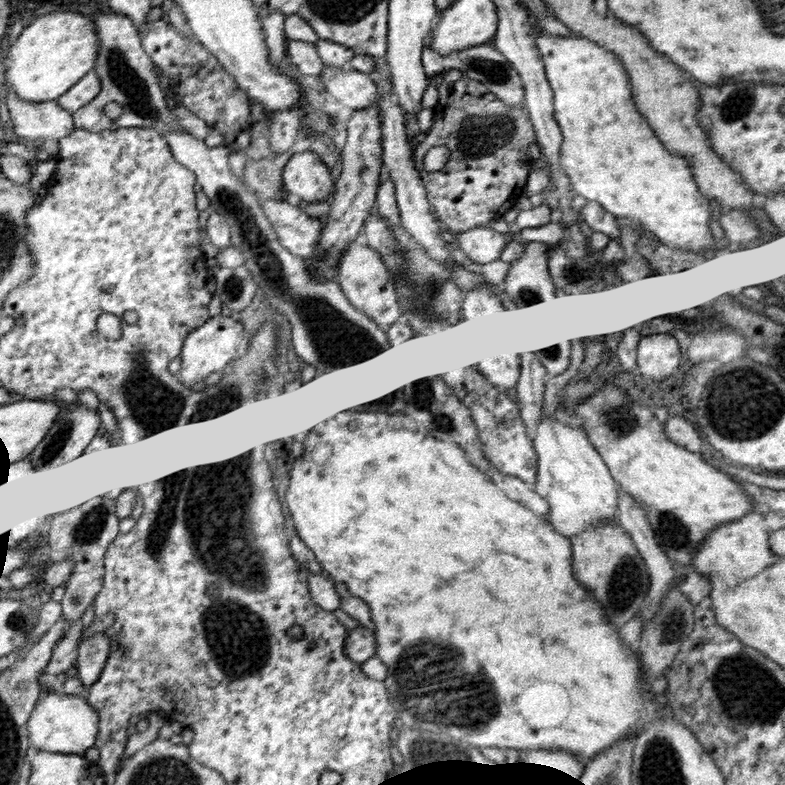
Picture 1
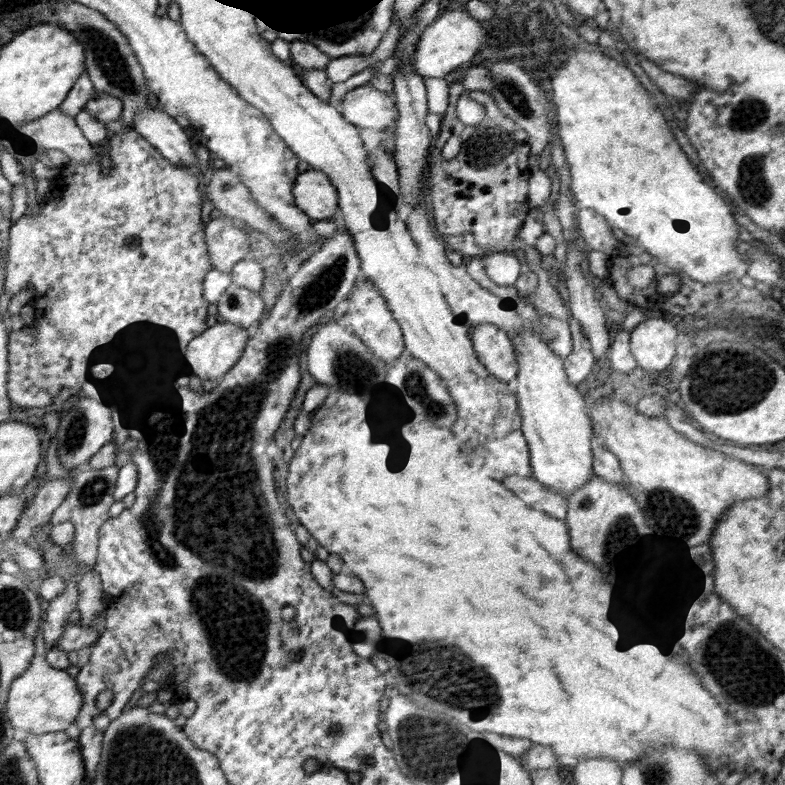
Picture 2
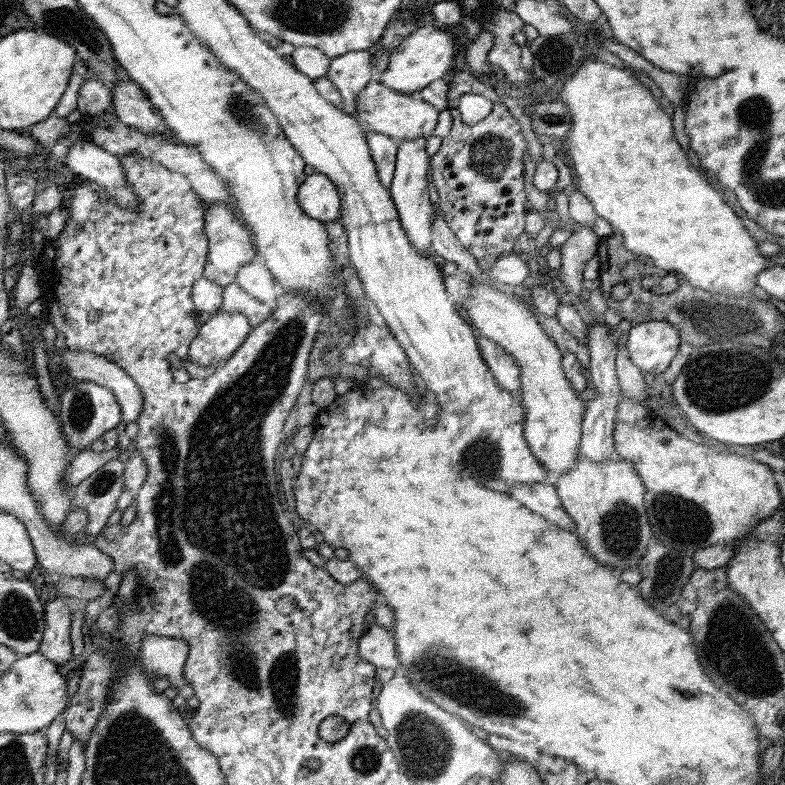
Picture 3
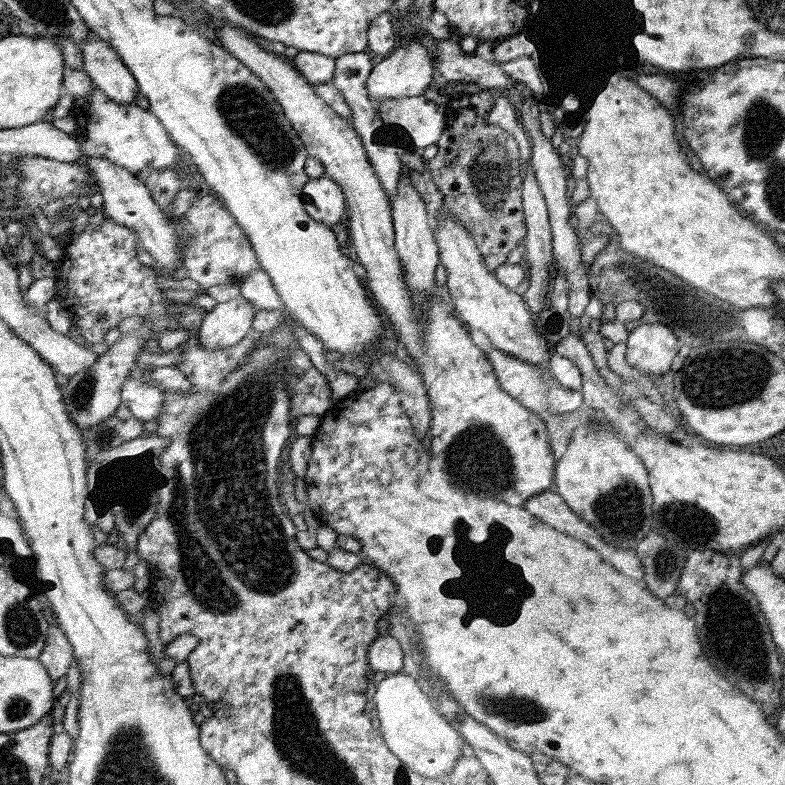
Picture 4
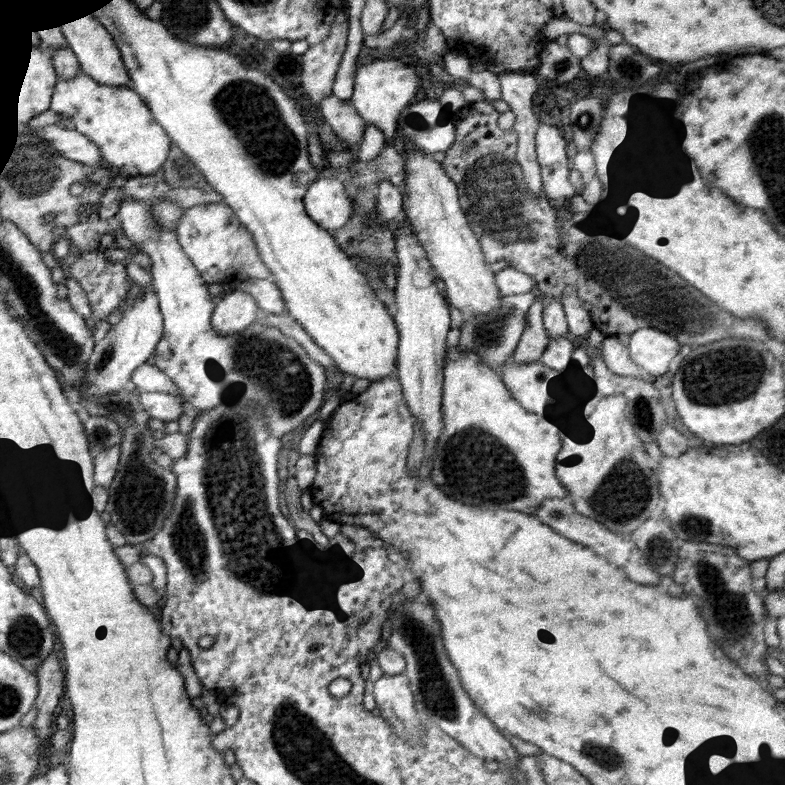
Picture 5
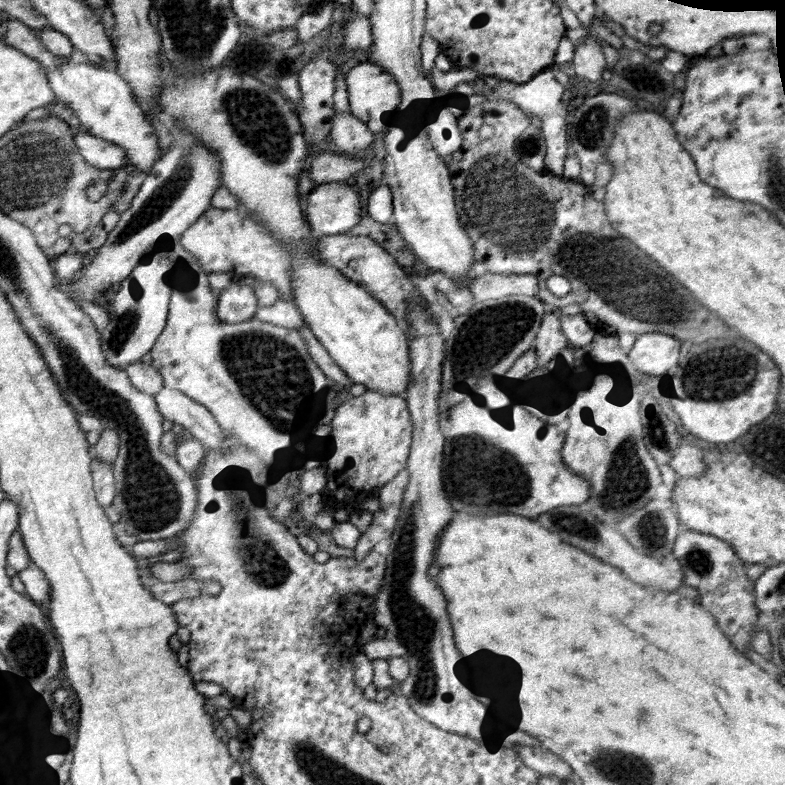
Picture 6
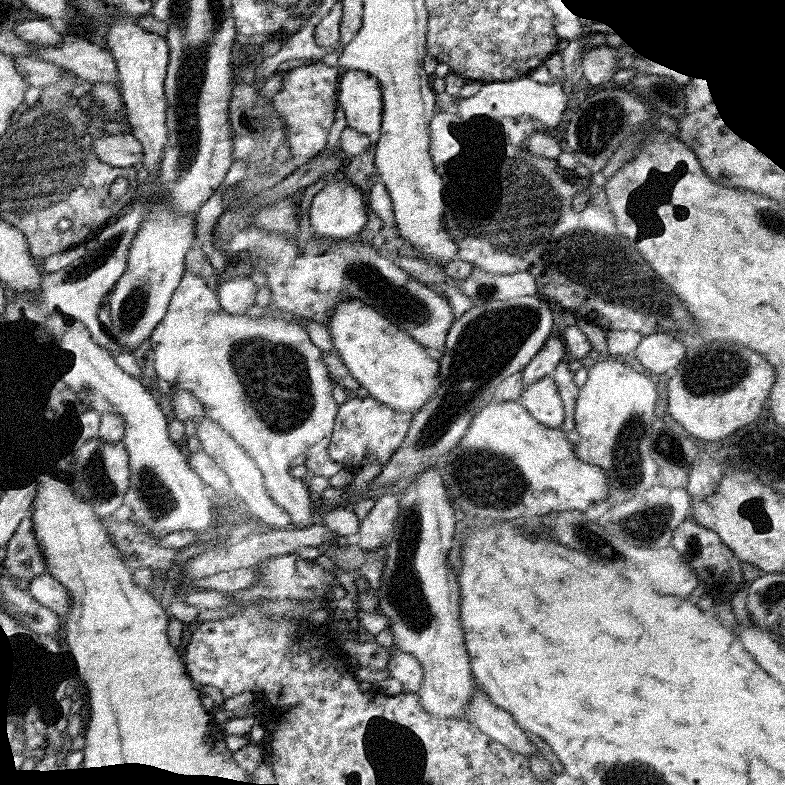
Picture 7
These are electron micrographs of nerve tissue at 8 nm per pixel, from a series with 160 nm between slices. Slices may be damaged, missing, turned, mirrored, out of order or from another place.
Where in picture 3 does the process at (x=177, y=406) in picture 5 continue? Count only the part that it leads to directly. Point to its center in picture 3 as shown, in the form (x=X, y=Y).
(x=87, y=367)

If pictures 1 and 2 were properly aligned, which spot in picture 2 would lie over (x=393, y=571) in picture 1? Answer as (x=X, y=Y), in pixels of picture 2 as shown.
(x=389, y=559)

